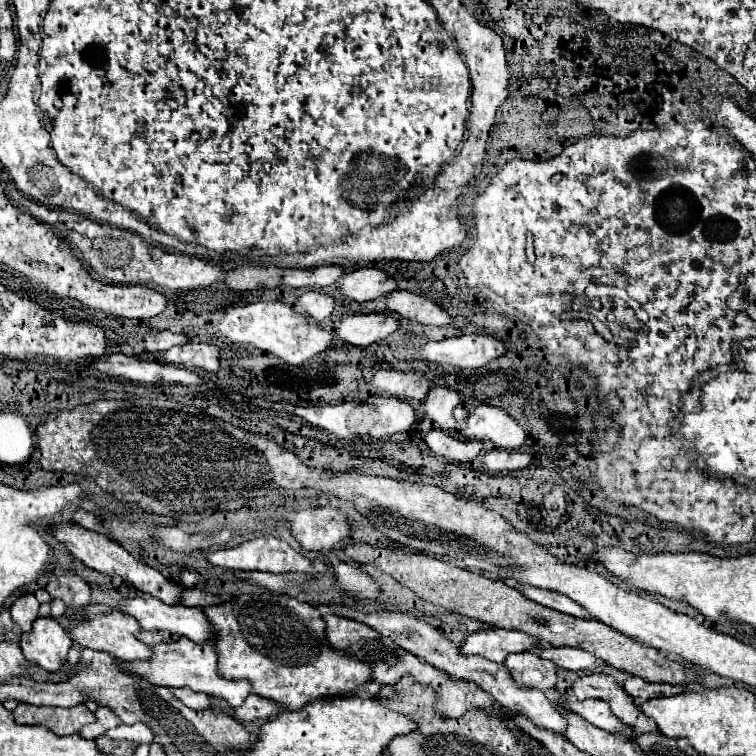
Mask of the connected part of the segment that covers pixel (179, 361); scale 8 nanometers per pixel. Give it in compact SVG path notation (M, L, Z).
M189 342L185 346L175 346L163 352L167 364L185 366L189 370L217 372L219 370L219 348L213 344L197 344Z

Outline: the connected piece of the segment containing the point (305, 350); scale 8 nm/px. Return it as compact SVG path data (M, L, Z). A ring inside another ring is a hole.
M253 302L247 306L237 306L225 314L219 324L219 330L229 342L247 346L251 344L263 352L271 352L287 364L307 362L311 356L325 350L333 340L331 332L319 328L319 324L309 322L303 314L281 302Z

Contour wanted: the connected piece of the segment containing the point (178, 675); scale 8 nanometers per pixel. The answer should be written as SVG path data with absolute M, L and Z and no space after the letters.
M179 638L173 644L157 644L153 648L153 656L149 662L141 662L141 660L139 662L127 662L127 664L121 662L121 670L139 674L139 676L147 678L151 684L173 686L173 688L191 688L195 692L225 698L233 708L239 708L245 702L245 698L251 694L251 682L231 680L231 678L223 678L219 674L217 654L215 654L213 644L195 644L189 638Z

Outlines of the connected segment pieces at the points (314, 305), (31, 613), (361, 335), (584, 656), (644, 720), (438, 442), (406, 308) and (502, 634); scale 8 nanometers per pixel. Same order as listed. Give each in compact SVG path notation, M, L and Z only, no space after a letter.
M307 290L305 294L299 296L299 302L297 302L297 308L301 308L315 322L323 322L333 312L333 306L335 306L333 298L317 290Z
M33 594L21 596L11 606L11 618L13 618L19 632L29 632L33 628L33 622L37 620L37 610L39 610L39 602Z
M387 314L349 316L337 326L337 336L351 346L369 346L395 332L399 322Z
M547 646L545 650L541 650L541 658L555 662L557 666L565 668L565 670L589 670L595 664L595 656L591 656L587 650L579 650L579 648L553 648Z
M589 674L579 678L573 684L573 698L605 700L611 706L611 712L615 714L615 718L619 718L623 724L631 728L633 738L649 732L657 732L657 724L651 718L647 718L641 710L637 710L631 696L607 674Z
M431 430L425 436L429 450L451 462L471 462L483 450L481 442L459 442L443 430Z
M395 290L395 294L387 296L387 312L431 326L447 326L451 322L451 318L437 304L407 290Z
M485 630L473 632L461 646L463 654L479 654L491 662L501 664L511 652L533 650L537 644L535 638L523 632L507 632L507 630Z

